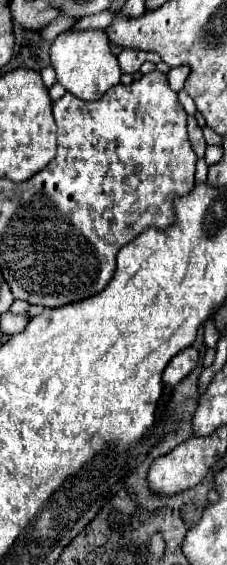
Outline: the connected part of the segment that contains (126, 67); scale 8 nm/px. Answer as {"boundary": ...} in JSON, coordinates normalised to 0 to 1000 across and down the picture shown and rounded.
{"boundary":[[[555,87],[520,94],[520,112],[529,112],[537,129],[608,129],[617,115],[643,108],[687,115],[705,101],[687,94],[634,94],[634,90],[590,90],[590,87]]]}

